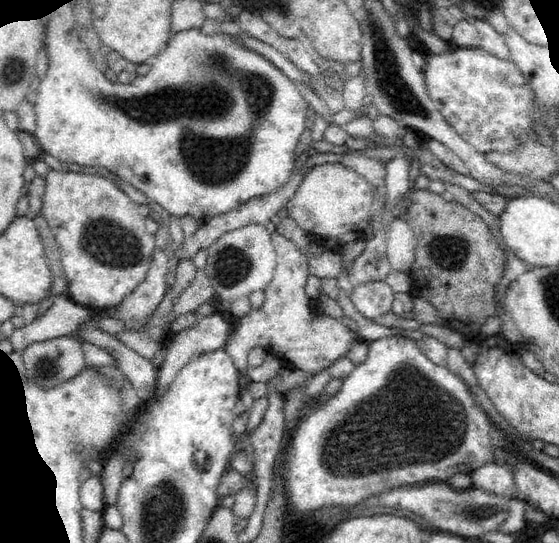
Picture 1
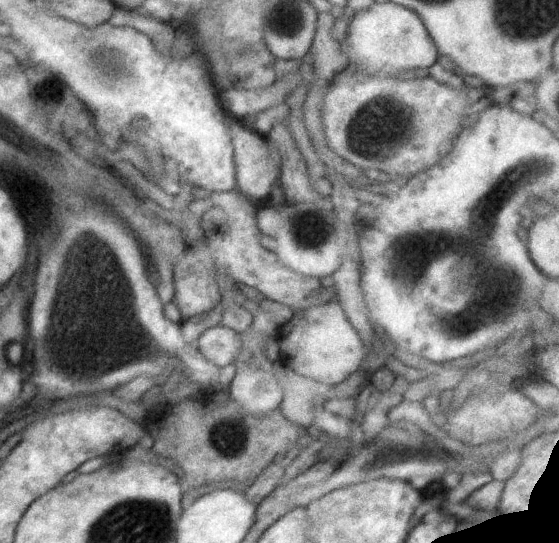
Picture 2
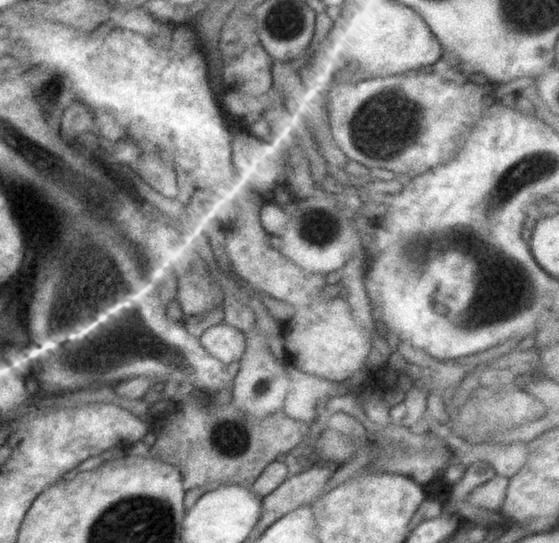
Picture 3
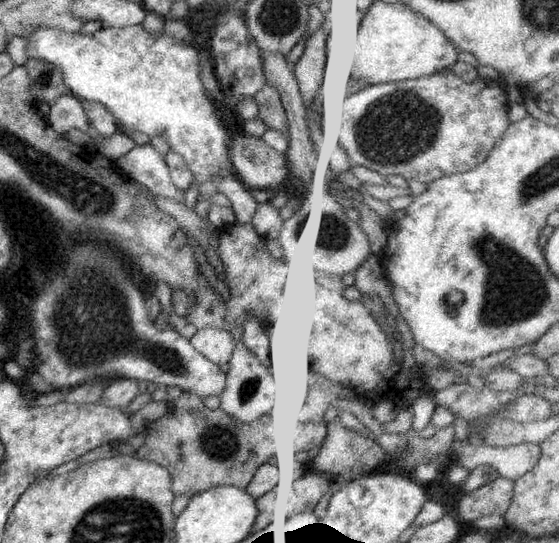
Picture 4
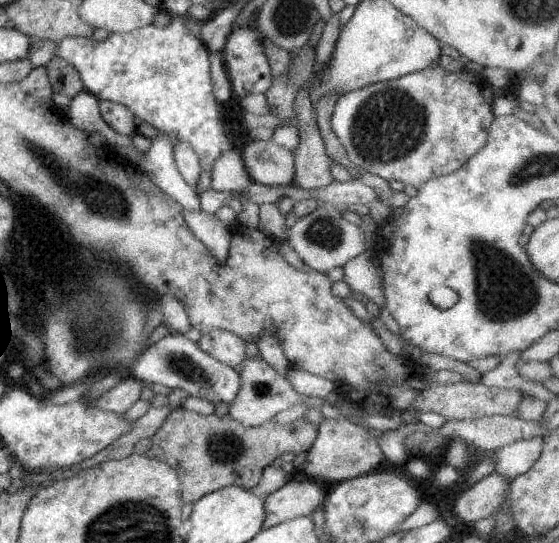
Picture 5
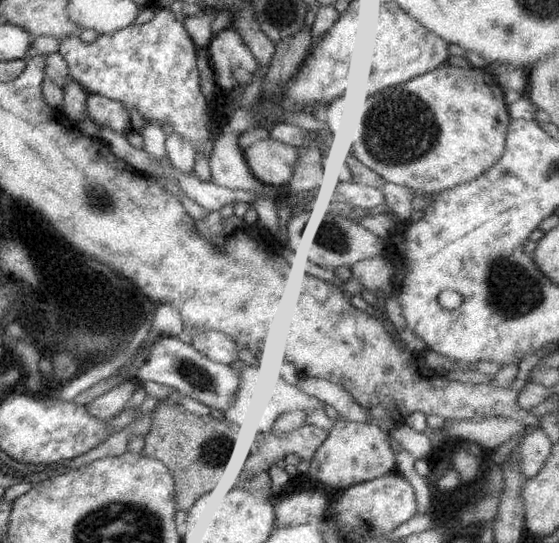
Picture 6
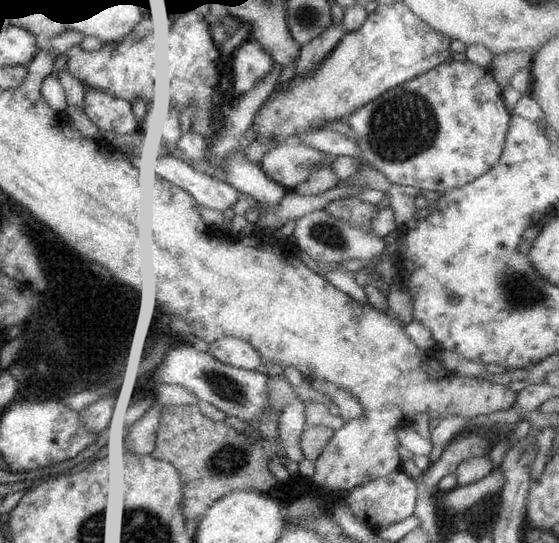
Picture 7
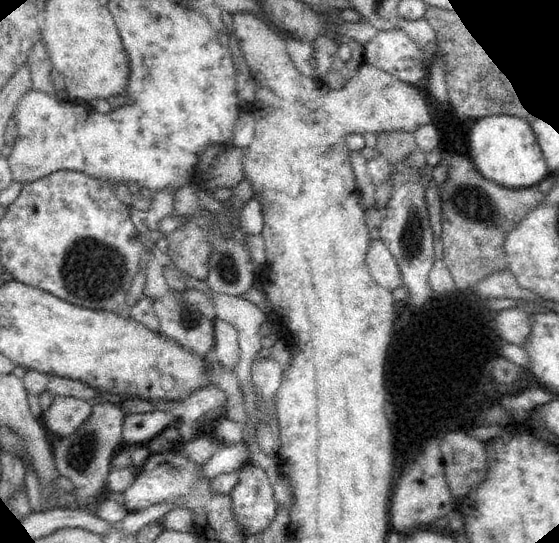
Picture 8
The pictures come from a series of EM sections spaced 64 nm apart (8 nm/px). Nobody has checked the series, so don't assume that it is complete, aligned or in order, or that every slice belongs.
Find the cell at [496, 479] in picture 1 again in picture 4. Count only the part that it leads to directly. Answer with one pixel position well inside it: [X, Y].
[38, 440]

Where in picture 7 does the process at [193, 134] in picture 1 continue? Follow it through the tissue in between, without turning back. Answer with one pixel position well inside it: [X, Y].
[505, 312]

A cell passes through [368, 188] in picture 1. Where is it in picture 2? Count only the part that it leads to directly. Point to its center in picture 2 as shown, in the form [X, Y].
[324, 346]

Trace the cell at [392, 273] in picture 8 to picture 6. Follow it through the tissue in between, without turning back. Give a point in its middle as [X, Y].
[218, 347]

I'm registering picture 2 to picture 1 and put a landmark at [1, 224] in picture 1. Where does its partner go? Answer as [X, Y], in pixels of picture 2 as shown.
[436, 36]

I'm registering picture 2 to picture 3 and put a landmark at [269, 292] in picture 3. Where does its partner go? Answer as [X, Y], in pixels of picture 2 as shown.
[266, 294]

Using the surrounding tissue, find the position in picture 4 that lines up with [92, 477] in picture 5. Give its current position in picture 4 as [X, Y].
[79, 475]

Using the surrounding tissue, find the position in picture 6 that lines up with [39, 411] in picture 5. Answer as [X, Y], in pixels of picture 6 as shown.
[35, 410]

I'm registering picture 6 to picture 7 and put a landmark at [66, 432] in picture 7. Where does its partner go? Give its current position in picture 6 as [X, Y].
[64, 430]

